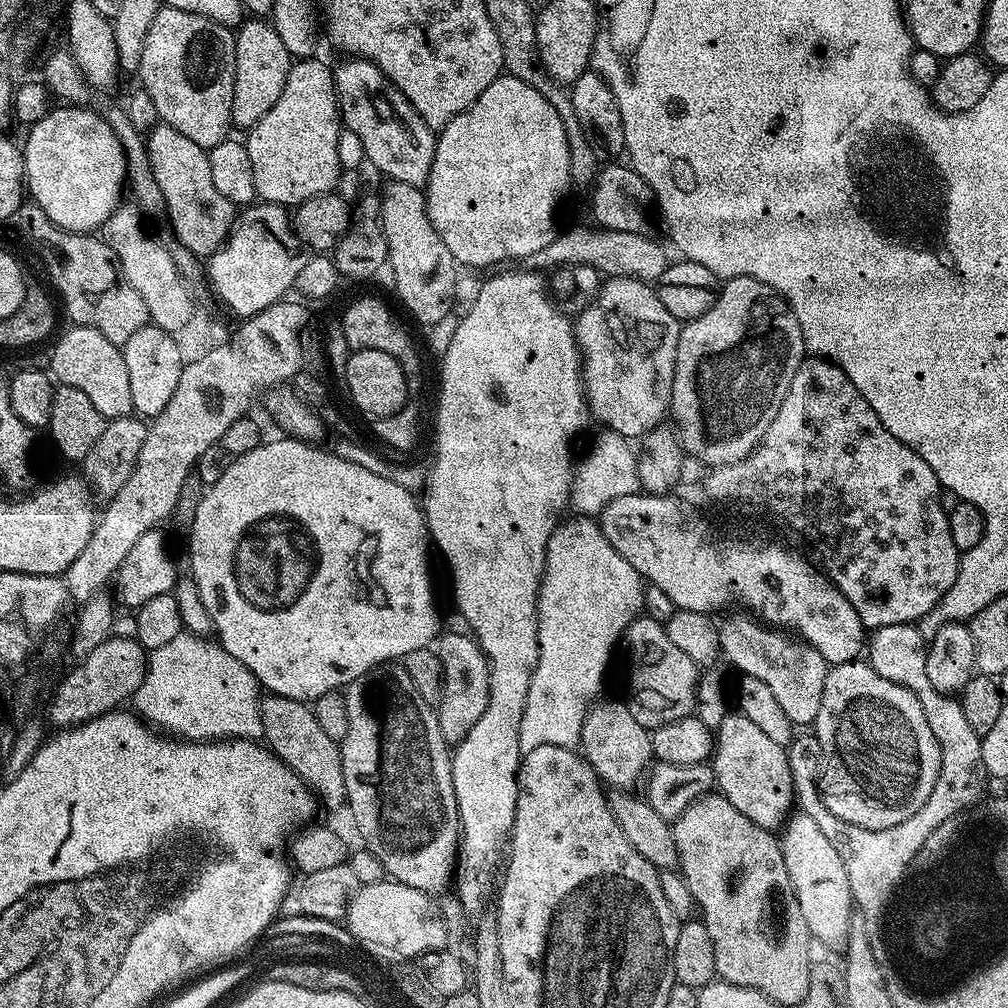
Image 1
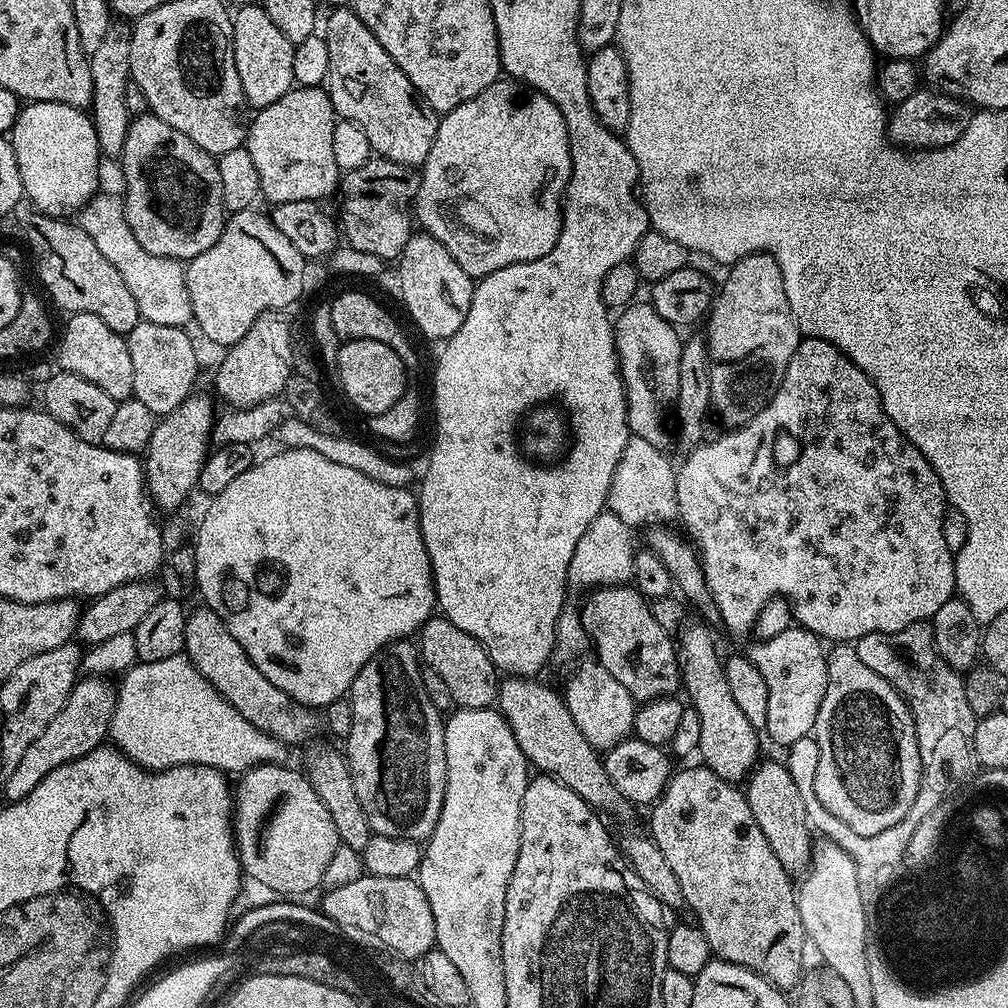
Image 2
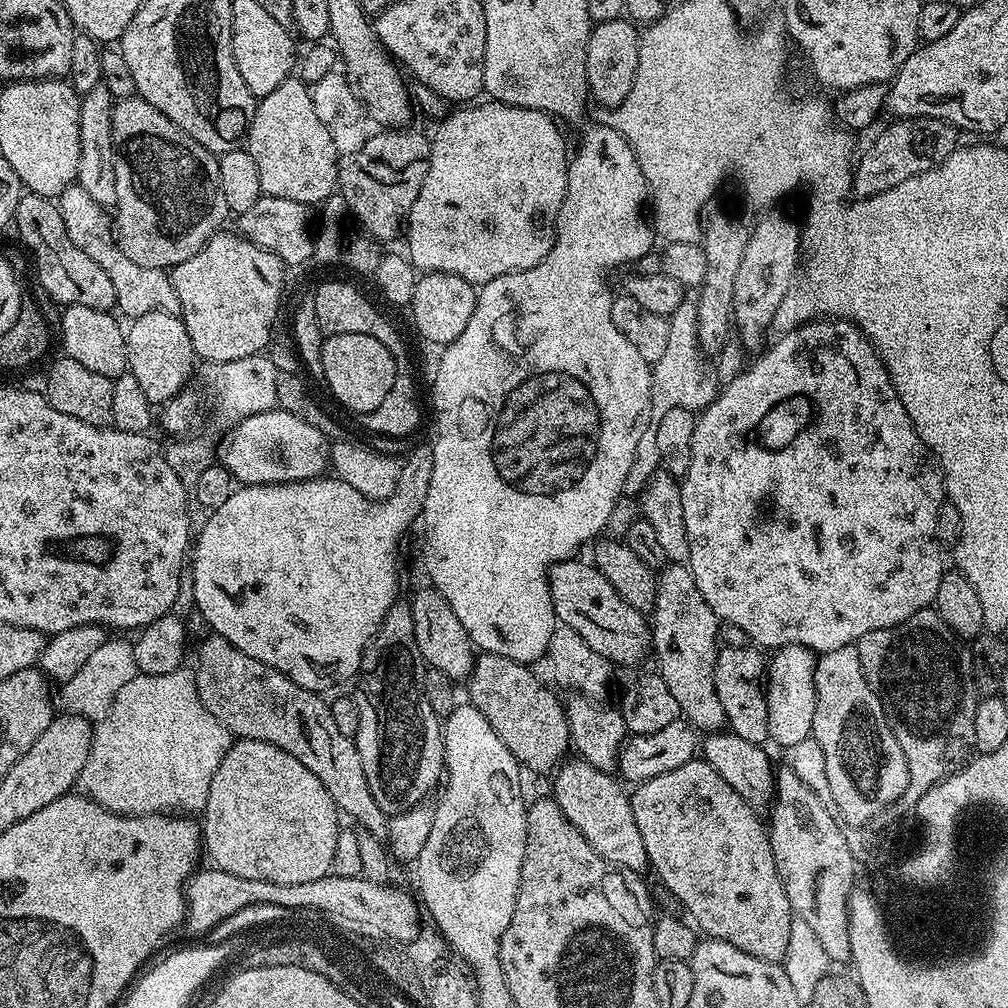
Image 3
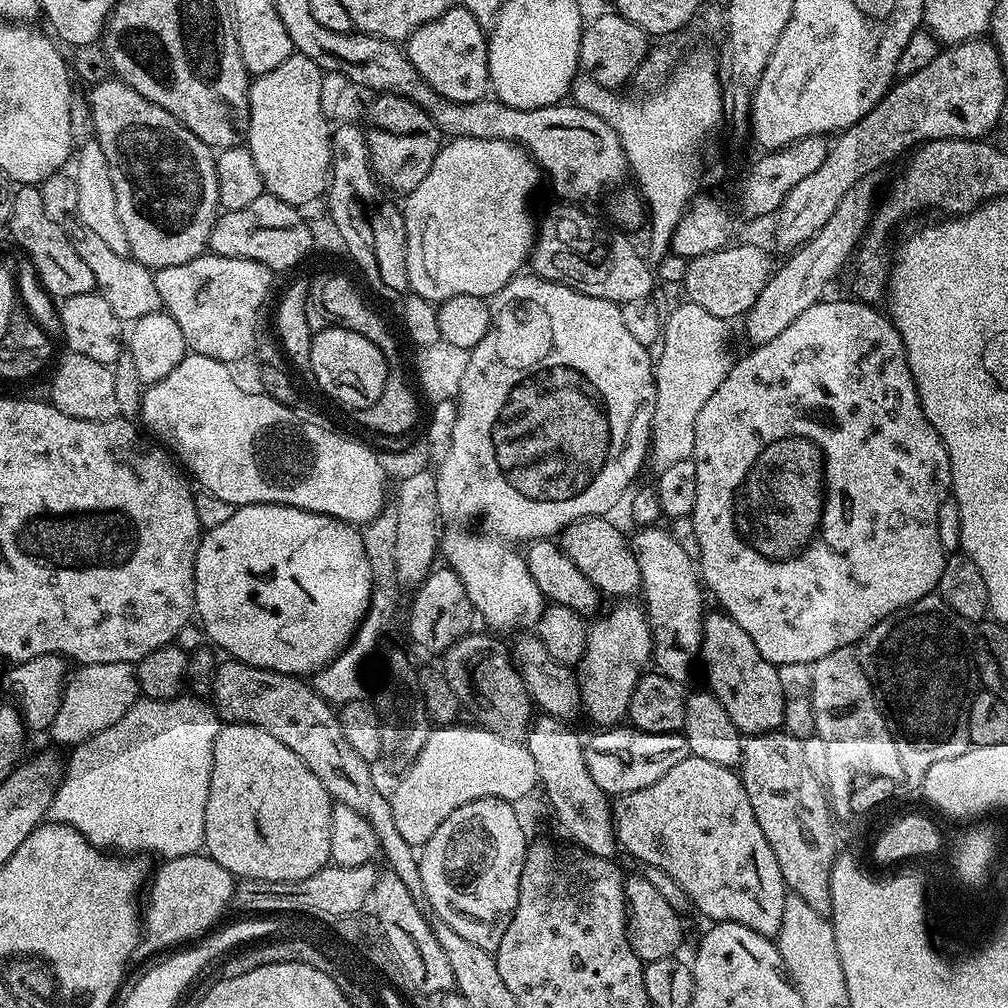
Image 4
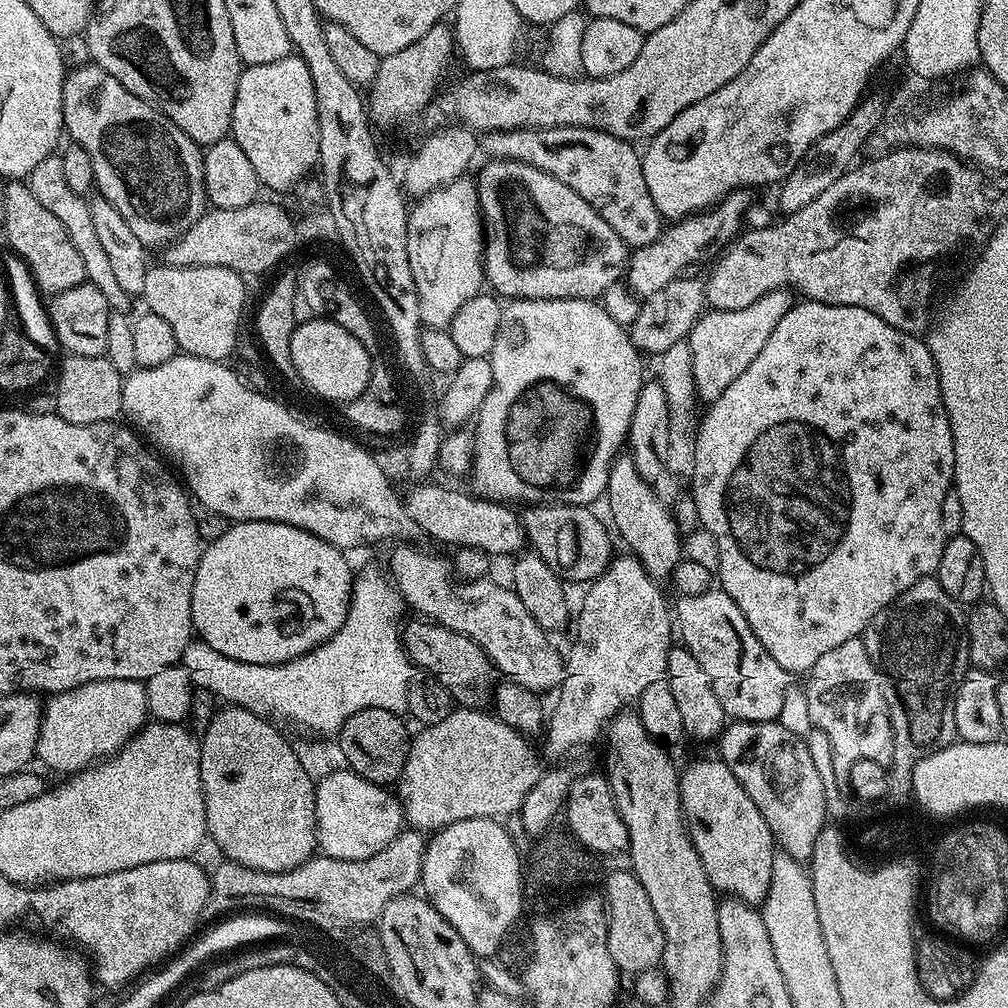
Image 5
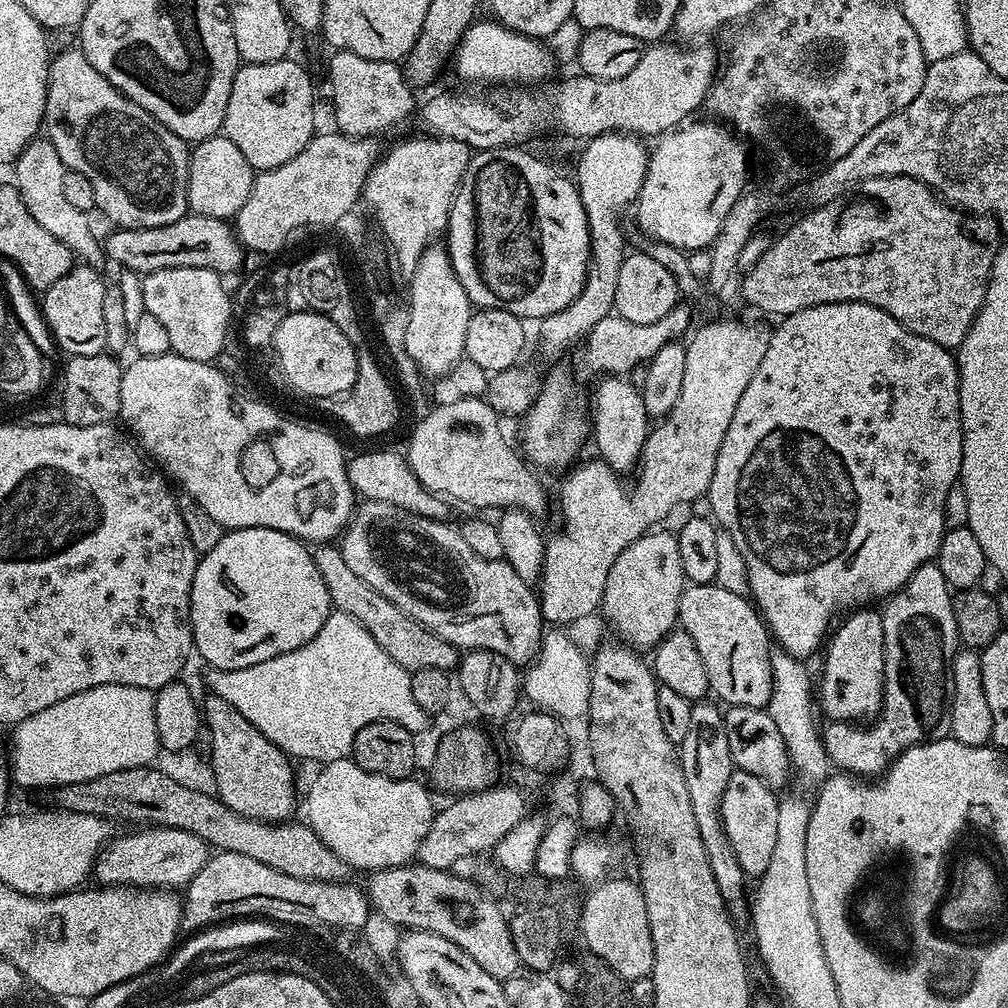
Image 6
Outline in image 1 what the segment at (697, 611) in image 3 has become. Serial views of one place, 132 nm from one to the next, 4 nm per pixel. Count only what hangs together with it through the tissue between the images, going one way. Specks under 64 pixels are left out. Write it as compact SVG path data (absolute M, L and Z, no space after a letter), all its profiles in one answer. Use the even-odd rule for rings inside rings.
M728 714L715 729L710 767L719 795L727 798L730 806L742 810L742 814L746 814L746 818L750 818L750 822L759 828L779 829L793 811L788 749L758 730L750 718Z

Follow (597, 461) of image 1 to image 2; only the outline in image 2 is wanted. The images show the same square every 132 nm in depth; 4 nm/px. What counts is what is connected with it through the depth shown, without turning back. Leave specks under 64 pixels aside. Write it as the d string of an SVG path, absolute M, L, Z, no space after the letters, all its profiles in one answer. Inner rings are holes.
M629 435L626 450L614 470L608 491L607 511L618 514L629 526L664 526L677 519L676 474L677 469L667 460L665 449L650 446L646 438Z

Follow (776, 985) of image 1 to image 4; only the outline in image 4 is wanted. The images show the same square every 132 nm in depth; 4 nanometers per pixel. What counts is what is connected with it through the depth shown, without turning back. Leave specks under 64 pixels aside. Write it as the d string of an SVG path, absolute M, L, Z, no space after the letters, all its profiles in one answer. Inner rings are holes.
M688 755L653 785L621 795L611 809L617 845L621 849L628 848L634 859L652 868L661 868L692 899L693 906L702 915L709 916L709 921L738 922L769 938L778 935L782 906L789 893L784 887L782 870L778 870L774 850L770 850L770 842L766 842L766 834L762 834L762 826L758 826L758 818L754 818L754 806L750 806L750 798L746 798L744 784L733 769L718 766L718 762L706 762L701 756Z

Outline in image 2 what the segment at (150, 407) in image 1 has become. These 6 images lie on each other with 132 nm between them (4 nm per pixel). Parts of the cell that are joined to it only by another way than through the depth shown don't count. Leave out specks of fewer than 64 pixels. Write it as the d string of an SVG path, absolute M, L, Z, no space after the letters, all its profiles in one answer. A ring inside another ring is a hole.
M141 320L126 334L130 362L134 369L133 397L143 402L156 417L169 416L187 396L193 395L196 384L197 345L187 336L184 328L158 326L149 320Z

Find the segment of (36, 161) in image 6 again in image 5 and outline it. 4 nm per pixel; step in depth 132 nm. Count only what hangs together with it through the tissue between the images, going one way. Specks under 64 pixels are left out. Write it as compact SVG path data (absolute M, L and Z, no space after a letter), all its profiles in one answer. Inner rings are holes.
M53 154L42 158L42 162L38 162L38 166L34 166L34 170L27 176L26 183L30 194L34 194L34 198L38 198L38 202L42 202L42 206L46 206L46 210L50 210L50 214L54 214L54 218L58 218L58 222L62 222L62 226L66 226L66 234L70 234L70 242L74 242L74 247L78 249L78 255L81 256L82 262L86 266L87 283L102 290L102 298L106 298L109 309L127 313L130 296L118 286L109 259L105 251L102 250L98 238L95 237L89 201L74 190L70 190L70 185L66 182L60 155Z

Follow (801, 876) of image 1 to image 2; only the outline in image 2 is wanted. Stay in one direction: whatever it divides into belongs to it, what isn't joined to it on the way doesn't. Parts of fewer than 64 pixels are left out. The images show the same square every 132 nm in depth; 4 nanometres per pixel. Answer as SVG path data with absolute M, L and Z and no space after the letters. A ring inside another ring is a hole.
M761 759L747 777L746 795L750 814L758 822L762 834L766 834L766 842L770 842L770 850L778 854L778 862L790 874L795 868L803 869L812 858L813 833L810 831L806 806L802 802L802 794L798 794L798 785L790 778L787 763L776 760Z

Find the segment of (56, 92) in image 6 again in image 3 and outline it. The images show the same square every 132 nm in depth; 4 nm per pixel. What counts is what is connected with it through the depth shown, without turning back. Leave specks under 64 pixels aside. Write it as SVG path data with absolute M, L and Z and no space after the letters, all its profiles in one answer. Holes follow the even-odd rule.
M137 95L115 101L112 106L112 116L113 142L117 151L114 158L114 177L117 182L117 202L114 207L116 243L120 245L122 254L126 254L126 258L130 258L130 262L138 262L138 266L171 270L174 266L186 262L186 258L194 258L194 254L198 254L198 250L205 248L209 240L225 227L224 219L229 219L230 213L226 206L226 198L222 198L222 182L218 182L218 159L213 153L206 151L201 144L194 142L194 138L190 138L190 134L186 134L181 128L174 126L174 122L170 122L170 118L166 118L166 114L154 110L154 106L150 106L150 102L140 99Z

